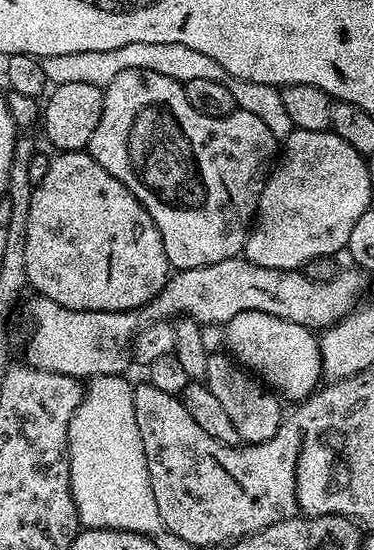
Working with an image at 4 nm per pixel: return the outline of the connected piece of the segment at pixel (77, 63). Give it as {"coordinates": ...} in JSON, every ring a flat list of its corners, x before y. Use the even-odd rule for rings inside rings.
{"coordinates":[[130,42,130,46,118,46,118,50,90,50,78,54,54,54,43,57,40,61,49,85,55,86,66,82,90,82,94,86,104,88,124,70,154,70,154,74,166,74,166,78,179,80,181,84,194,78,210,78,210,82,222,82,230,94,234,94,237,109,254,114,270,129,270,134,278,138,289,136,294,131,290,122,290,113,280,97,281,89,275,84,262,82,246,82,242,78,234,78,214,58,206,58,198,50,190,50,190,46,178,46,178,42]]}

